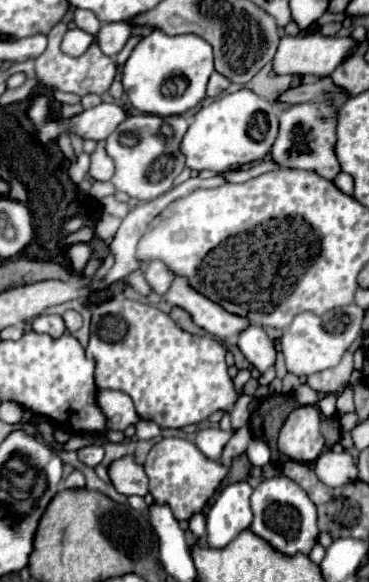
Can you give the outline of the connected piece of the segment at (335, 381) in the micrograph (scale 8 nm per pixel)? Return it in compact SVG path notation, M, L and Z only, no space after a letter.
M347 351L345 357L339 361L339 365L335 365L333 369L325 369L321 373L313 373L307 379L307 385L315 391L323 391L323 393L333 393L339 389L339 385L347 383L353 371L353 353Z

